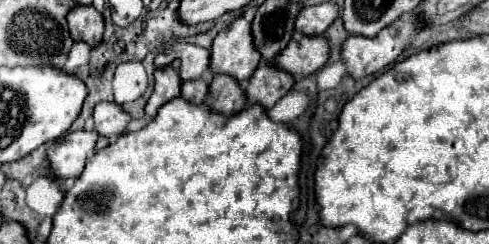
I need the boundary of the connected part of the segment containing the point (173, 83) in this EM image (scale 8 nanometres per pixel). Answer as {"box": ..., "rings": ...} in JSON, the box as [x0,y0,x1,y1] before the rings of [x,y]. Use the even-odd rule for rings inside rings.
{"box":[146,60,182,116],"rings":[[[174,60],[172,64],[168,64],[164,68],[156,68],[156,72],[154,72],[154,78],[156,78],[154,92],[152,92],[152,96],[146,104],[146,114],[148,116],[154,116],[162,104],[180,96],[182,80],[178,76],[178,68],[180,68],[178,60]]]}

